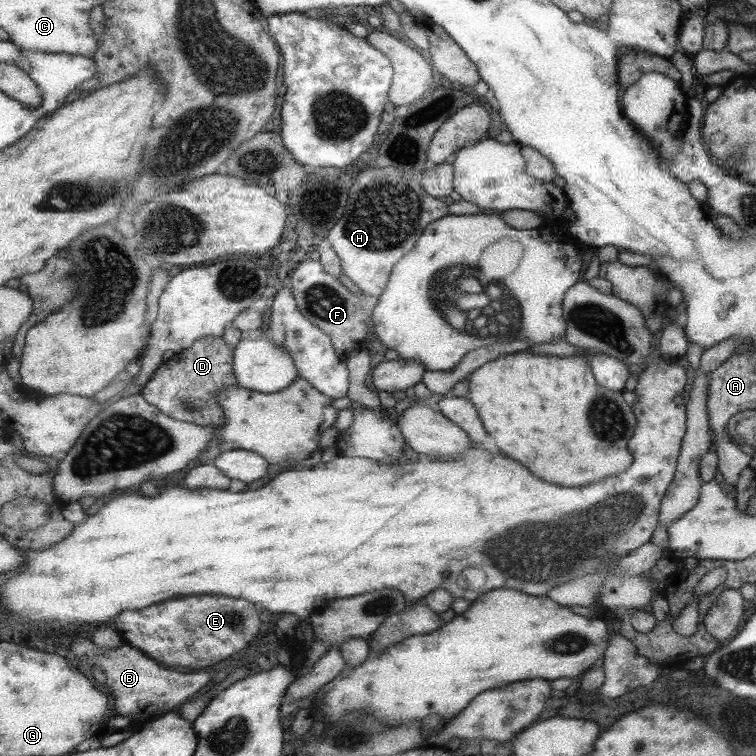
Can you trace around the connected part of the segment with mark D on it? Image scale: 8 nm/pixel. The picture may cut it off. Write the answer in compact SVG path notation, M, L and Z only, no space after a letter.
M204 336L189 348L161 360L152 378L139 390L144 399L156 405L165 416L189 421L201 426L220 428L225 415L218 403L218 392L236 385L232 373L233 347L226 345L222 337Z

